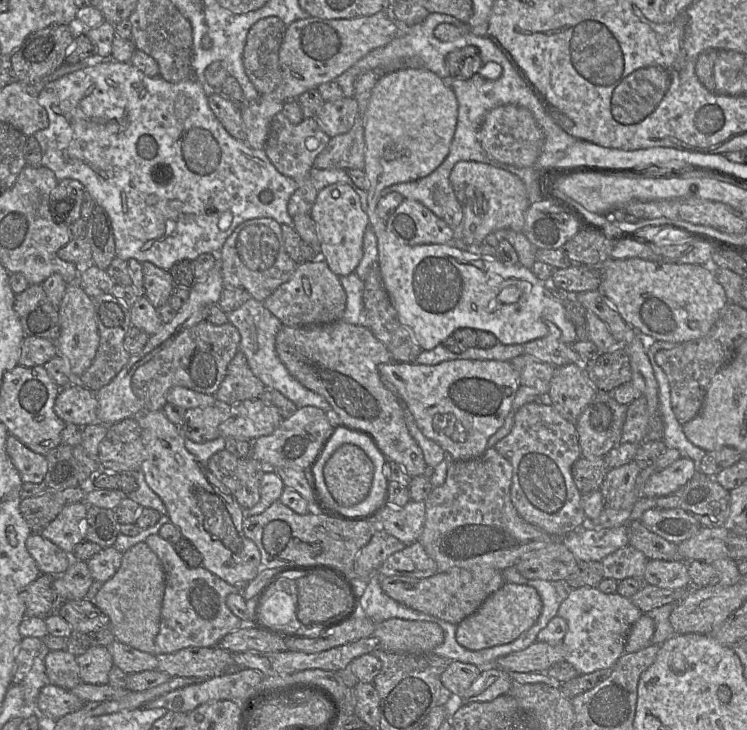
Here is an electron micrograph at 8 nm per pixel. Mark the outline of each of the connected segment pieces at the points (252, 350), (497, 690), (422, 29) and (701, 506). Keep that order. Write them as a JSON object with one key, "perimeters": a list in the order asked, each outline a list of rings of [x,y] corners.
{"perimeters":[[[[250,298],[236,310],[228,312],[227,319],[227,322],[235,326],[240,334],[239,350],[244,353],[251,371],[261,380],[266,389],[279,391],[297,408],[314,406],[333,417],[332,408],[327,400],[298,382],[279,359],[275,349],[275,340],[283,325],[263,306],[262,302]]],[[[499,668],[481,671],[478,678],[462,695],[462,705],[489,702],[508,694],[513,684],[510,673]]],[[[430,13],[421,23],[412,27],[407,27],[397,21],[398,35],[391,42],[383,47],[372,50],[354,66],[335,79],[335,82],[341,88],[344,96],[353,98],[355,81],[363,72],[374,71],[379,77],[382,77],[395,71],[409,69],[405,68],[405,59],[407,58],[418,58],[423,64],[422,69],[435,73],[451,87],[450,71],[447,67],[445,57],[448,56],[447,54],[451,53],[451,50],[456,49],[459,44],[456,44],[456,42],[441,42],[434,36],[435,27],[442,23],[456,25],[461,29],[462,33],[469,33],[465,23],[453,16],[442,13]]],[[[697,471],[682,488],[672,495],[678,495],[679,507],[694,517],[702,527],[716,528],[724,525],[729,510],[730,492],[715,478]]]]}

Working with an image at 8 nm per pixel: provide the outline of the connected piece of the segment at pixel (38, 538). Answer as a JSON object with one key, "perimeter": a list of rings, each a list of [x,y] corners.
{"perimeter":[[[31,533],[26,539],[26,548],[42,574],[62,575],[73,558],[40,533]]]}

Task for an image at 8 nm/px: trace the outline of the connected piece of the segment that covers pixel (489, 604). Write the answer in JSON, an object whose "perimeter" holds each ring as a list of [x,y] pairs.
{"perimeter":[[[504,583],[471,615],[457,624],[456,640],[468,650],[482,650],[514,641],[538,619],[542,602],[537,591],[528,585]]]}

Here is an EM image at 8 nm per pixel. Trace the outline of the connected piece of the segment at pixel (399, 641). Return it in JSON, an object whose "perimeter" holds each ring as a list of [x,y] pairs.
{"perimeter":[[[390,618],[376,623],[373,635],[380,641],[380,647],[394,653],[425,654],[431,653],[442,644],[444,631],[436,623],[427,621],[404,620]]]}

